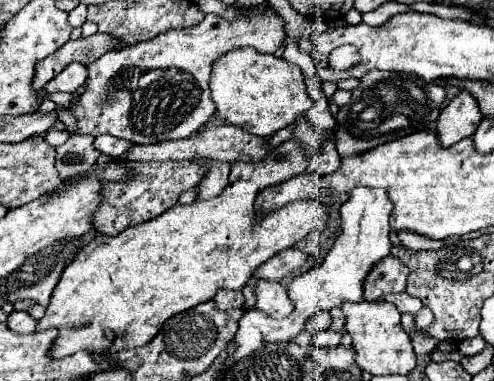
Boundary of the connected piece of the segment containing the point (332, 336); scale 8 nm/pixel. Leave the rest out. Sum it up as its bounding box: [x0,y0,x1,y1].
[313,328,341,348]

